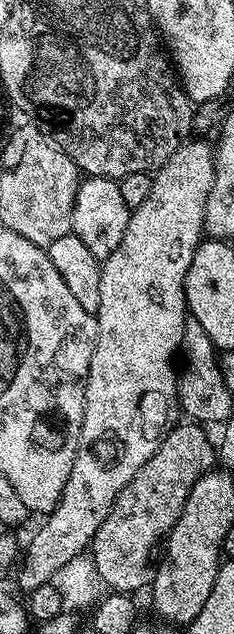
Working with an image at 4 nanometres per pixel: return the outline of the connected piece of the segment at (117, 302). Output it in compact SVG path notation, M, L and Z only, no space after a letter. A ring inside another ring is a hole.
M186 140L182 142L178 150L156 170L153 174L151 193L147 195L147 200L143 200L143 204L139 204L139 208L131 211L129 223L127 224L127 232L123 232L123 240L119 240L119 248L115 248L115 252L111 252L111 256L102 261L101 279L99 280L99 308L95 315L97 320L97 343L95 344L95 352L91 356L91 368L89 369L87 384L85 385L85 419L81 422L81 431L77 437L77 450L73 454L71 476L67 476L67 484L63 488L63 496L59 496L59 504L42 521L45 523L34 532L33 539L29 542L29 547L26 550L24 547L23 561L20 563L20 566L22 565L21 571L19 571L20 566L16 571L16 574L18 573L18 588L16 587L18 591L25 590L25 592L32 592L39 588L40 585L49 584L52 577L55 576L55 572L59 571L59 568L62 568L63 564L67 564L69 560L84 555L90 549L95 532L99 532L99 528L102 526L104 520L110 515L111 508L114 506L119 492L131 480L131 476L135 476L135 472L139 472L139 468L143 468L143 464L147 464L147 460L151 460L151 456L155 456L159 444L163 444L163 440L178 421L177 379L179 374L175 369L175 362L173 366L173 357L176 354L178 357L185 340L185 320L187 317L185 281L187 280L187 268L191 268L191 256L195 256L197 246L203 240L203 235L205 234L207 196L211 192L211 184L215 180L214 147L210 143L208 146L205 143L208 141L205 140L197 140L201 142L193 141Z

